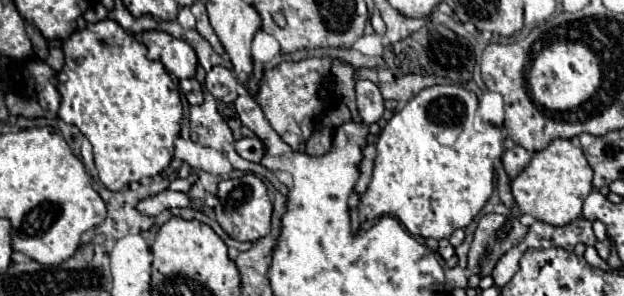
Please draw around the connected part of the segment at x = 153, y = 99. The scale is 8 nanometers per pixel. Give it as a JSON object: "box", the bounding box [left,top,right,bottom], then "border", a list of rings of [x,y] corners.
{"box":[58,18,182,190],"border":[[[110,18],[88,24],[84,30],[74,32],[68,40],[62,42],[62,48],[66,62],[58,72],[58,92],[62,94],[58,116],[68,124],[78,126],[78,130],[90,140],[94,166],[102,184],[108,190],[120,190],[134,180],[138,182],[166,170],[174,156],[174,140],[180,134],[182,102],[178,88],[162,62],[148,60],[146,46]]]}

